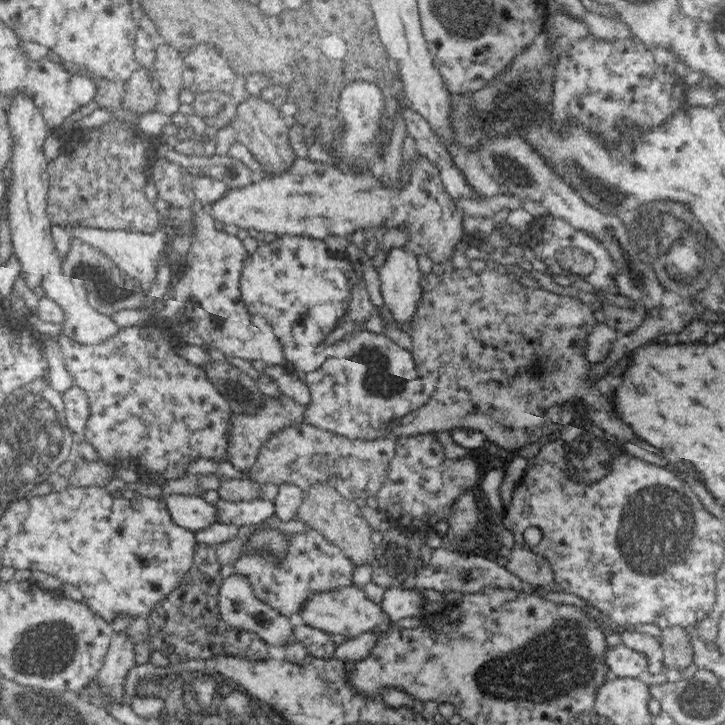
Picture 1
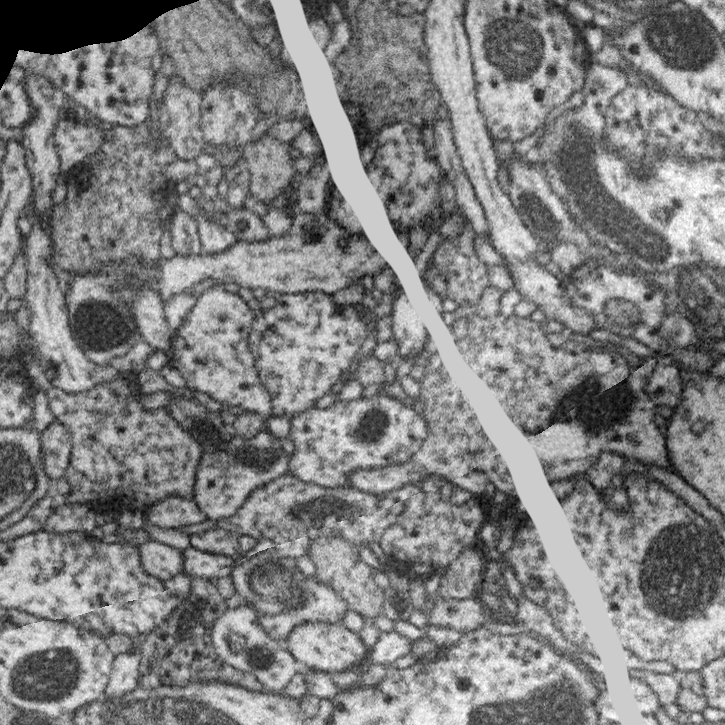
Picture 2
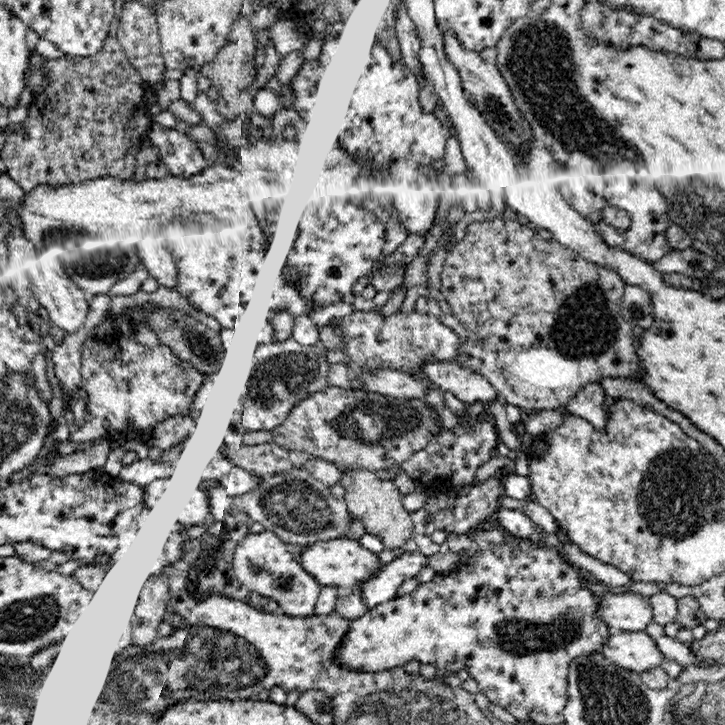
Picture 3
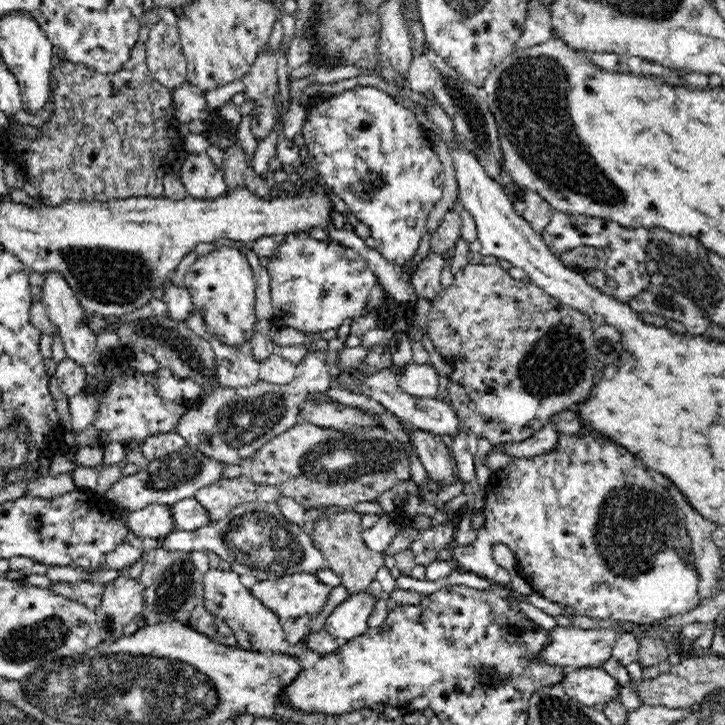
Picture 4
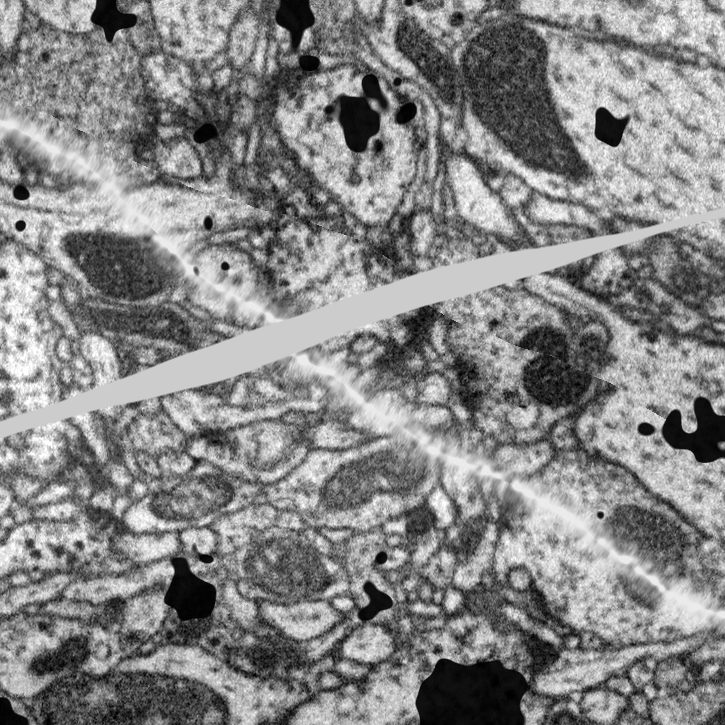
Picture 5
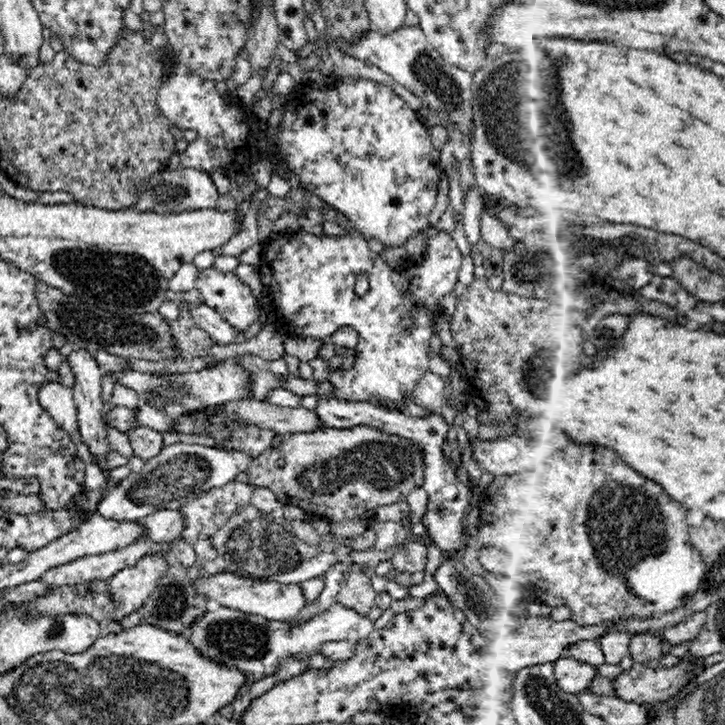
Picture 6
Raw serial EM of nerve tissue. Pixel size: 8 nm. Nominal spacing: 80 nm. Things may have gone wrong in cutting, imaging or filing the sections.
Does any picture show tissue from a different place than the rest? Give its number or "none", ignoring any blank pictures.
none

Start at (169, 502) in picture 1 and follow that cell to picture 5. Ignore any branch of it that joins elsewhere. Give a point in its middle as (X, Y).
(143, 550)

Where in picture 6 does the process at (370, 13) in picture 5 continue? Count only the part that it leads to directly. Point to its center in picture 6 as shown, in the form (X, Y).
(387, 8)

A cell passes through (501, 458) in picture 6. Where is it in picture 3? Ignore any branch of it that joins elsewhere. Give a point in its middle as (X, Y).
(589, 404)

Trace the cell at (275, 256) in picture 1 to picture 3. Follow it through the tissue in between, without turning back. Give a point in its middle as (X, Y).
(334, 245)

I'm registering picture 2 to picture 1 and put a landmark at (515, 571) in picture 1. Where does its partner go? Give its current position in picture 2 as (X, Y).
(517, 617)

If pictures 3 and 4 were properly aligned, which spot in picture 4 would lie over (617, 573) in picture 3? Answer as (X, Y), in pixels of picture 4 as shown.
(581, 610)

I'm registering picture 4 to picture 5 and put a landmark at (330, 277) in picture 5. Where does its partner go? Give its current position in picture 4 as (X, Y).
(328, 290)

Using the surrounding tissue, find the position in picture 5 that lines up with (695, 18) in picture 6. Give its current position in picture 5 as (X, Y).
(674, 4)

